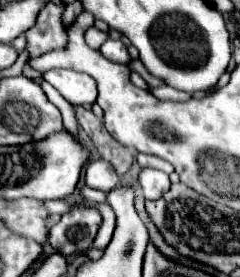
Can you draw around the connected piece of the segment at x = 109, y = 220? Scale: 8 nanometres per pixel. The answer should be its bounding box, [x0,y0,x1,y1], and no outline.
[82,201,116,249]

